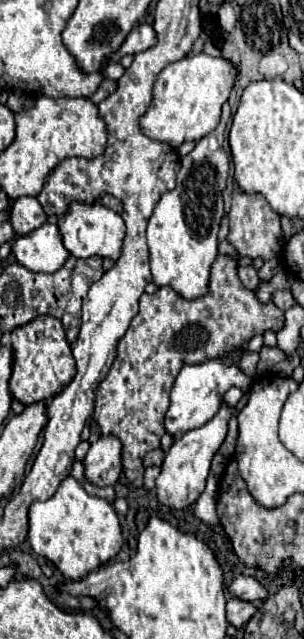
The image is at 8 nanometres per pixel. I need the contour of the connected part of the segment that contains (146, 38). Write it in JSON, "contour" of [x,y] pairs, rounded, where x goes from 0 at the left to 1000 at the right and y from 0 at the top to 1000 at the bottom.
{"contour":[[[464,36],[464,39],[451,39],[451,42],[424,52],[424,58],[411,61],[411,67],[391,74],[391,80],[378,80],[378,83],[359,89],[359,95],[391,95],[391,92],[398,92],[405,86],[418,86],[418,83],[431,83],[431,86],[464,83],[464,80],[477,80],[477,77],[497,77],[510,67],[516,67],[516,52],[510,52],[510,45],[503,45],[490,36]]]}

